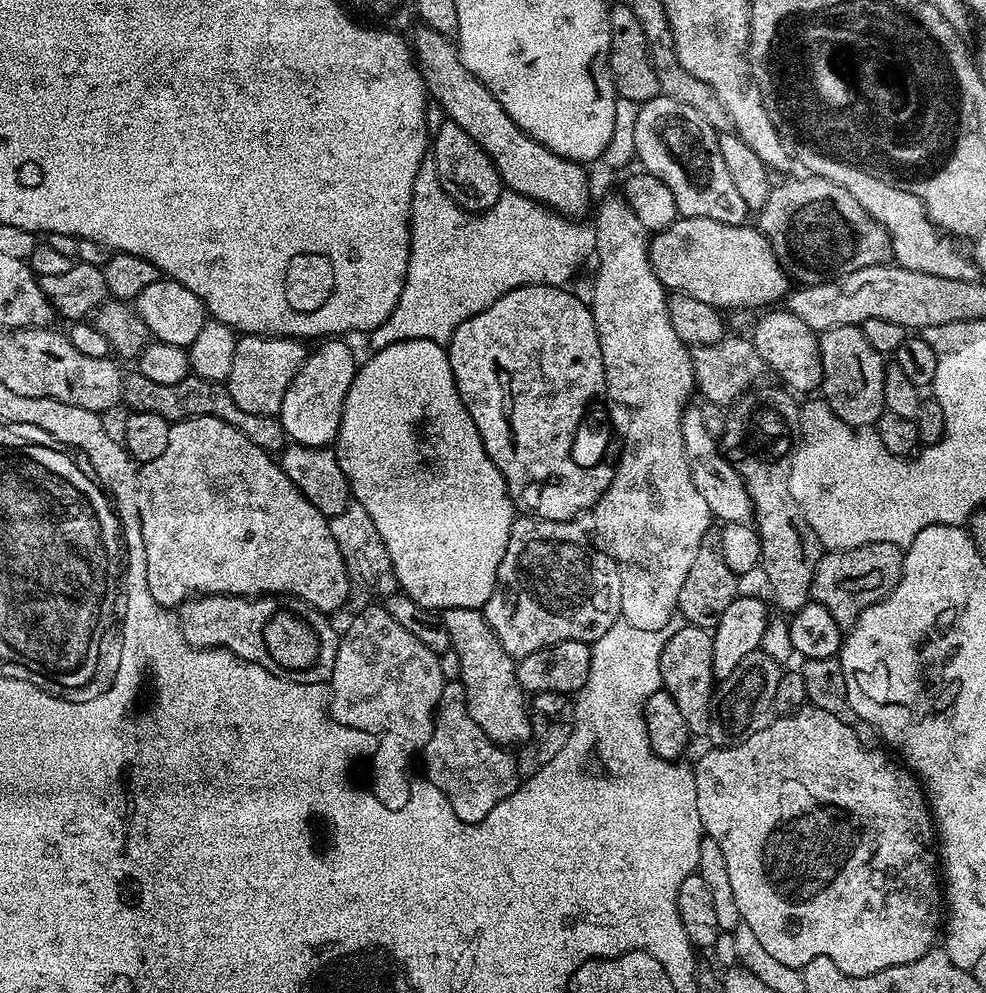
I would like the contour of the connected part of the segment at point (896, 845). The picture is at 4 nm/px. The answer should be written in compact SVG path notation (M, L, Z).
M811 706L799 708L789 716L777 715L766 730L758 730L758 734L746 738L746 742L729 748L712 746L709 749L694 764L698 818L704 827L705 837L718 842L722 850L741 921L754 930L755 937L762 942L767 954L785 966L801 970L814 962L814 958L830 958L842 974L869 976L914 962L922 958L922 954L933 951L935 944L932 943L935 940L937 943L942 928L942 884L938 879L938 856L934 851L934 821L924 789L903 763L897 762L891 755L883 756L883 751L864 748L851 724L838 722L834 714L826 714L826 710Z

